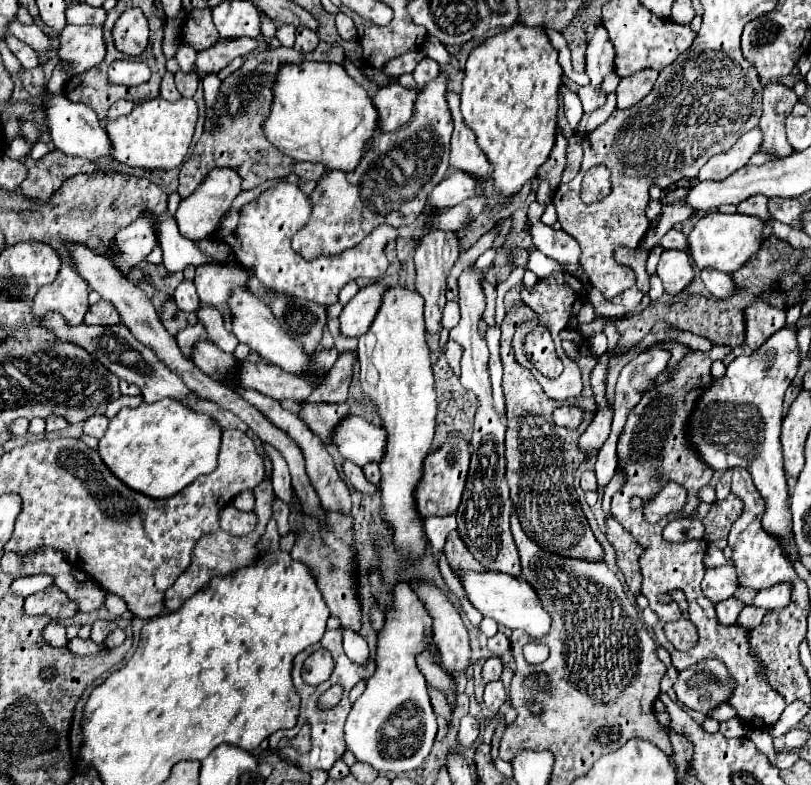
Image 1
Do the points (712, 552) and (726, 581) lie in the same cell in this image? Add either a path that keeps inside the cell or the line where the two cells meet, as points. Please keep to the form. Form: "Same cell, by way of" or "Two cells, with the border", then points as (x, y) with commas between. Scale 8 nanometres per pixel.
Two cells, with the border (706, 569), (715, 569), (715, 567), (733, 565)

